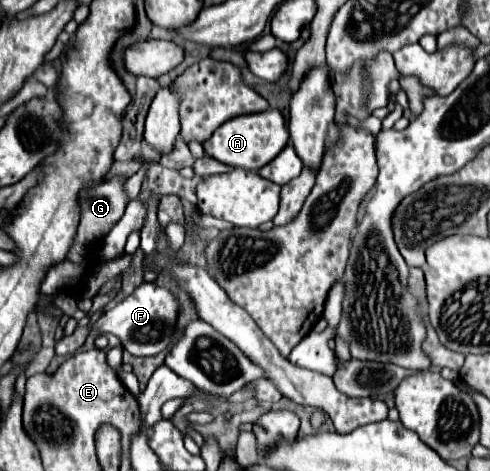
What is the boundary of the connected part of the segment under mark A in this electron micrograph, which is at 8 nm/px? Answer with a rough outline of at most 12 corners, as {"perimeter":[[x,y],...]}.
{"perimeter":[[278,109],[220,125],[204,151],[258,171],[288,143]]}

